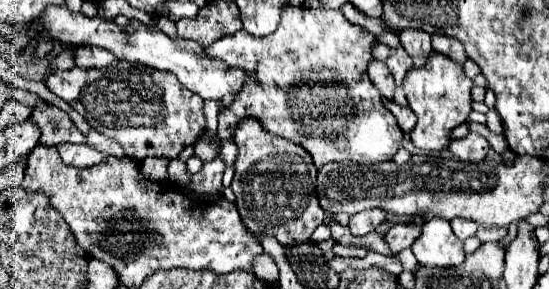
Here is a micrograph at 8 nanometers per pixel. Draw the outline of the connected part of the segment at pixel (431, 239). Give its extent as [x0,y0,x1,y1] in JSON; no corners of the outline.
[411,219,465,267]

